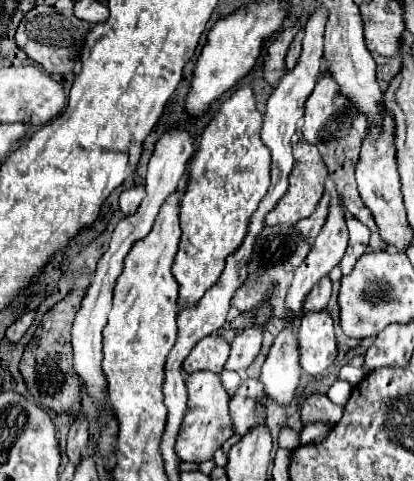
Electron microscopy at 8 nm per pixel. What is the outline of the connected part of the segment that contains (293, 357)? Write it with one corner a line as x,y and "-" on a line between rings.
285,328
273,342
269,356
261,368
261,382
265,386
267,398
271,398
279,408
287,410
297,394
301,380
299,350
291,328

